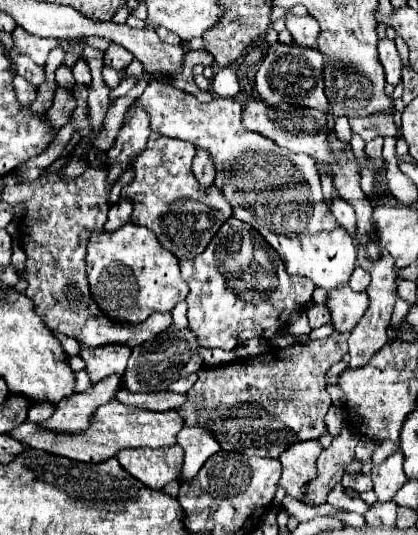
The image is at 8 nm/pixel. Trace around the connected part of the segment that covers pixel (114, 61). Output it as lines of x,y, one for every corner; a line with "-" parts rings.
110,43
110,47
106,49
106,55
104,55
104,65
116,69
116,71
122,71
124,67
130,65
130,61
134,59
134,55
130,51
126,51
124,47
116,45
116,43

